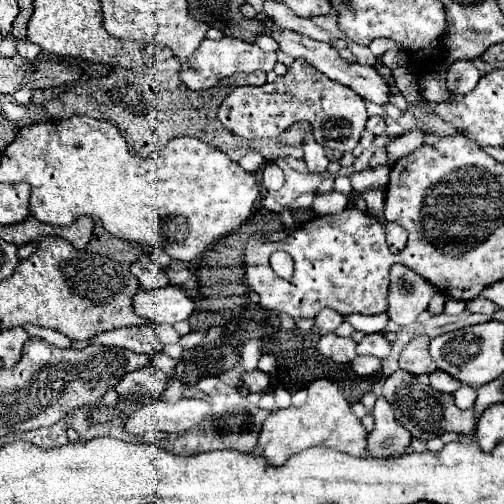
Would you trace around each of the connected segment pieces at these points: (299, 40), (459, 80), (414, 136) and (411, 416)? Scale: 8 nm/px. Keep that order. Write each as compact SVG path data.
M274 26L272 30L272 38L278 40L280 44L280 50L290 54L292 58L304 58L306 62L314 64L322 74L326 74L328 78L332 78L334 82L342 82L346 86L352 86L352 90L356 90L364 100L370 100L370 102L376 102L376 104L386 104L388 102L388 94L390 94L390 86L386 84L386 80L370 66L360 66L360 64L350 64L350 62L344 62L338 54L338 50L334 50L328 42L318 42L318 40L312 40L304 34L298 34L298 32L290 32L290 30L284 30L280 26Z
M456 60L446 68L446 84L450 92L468 94L476 88L480 80L480 70L470 60Z
M412 130L412 132L406 132L406 134L402 134L398 140L390 142L390 144L386 146L390 162L394 164L396 160L400 160L400 158L408 156L408 154L410 154L414 148L422 146L422 140L424 140L424 134L422 134L420 130Z
M396 370L382 388L382 394L386 396L386 400L392 404L392 410L396 414L396 418L400 420L400 424L414 436L420 440L430 440L436 436L442 436L444 432L456 432L456 434L470 434L476 426L476 418L474 418L474 410L460 410L456 408L452 394L444 394L444 392L436 392L430 384L422 384L416 380L416 376L404 372L404 370Z

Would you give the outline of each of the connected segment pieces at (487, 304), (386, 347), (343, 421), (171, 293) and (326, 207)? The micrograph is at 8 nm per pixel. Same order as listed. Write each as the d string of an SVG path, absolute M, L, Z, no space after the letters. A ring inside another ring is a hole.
M478 296L478 298L466 302L466 310L468 310L468 312L480 312L480 314L492 316L492 314L498 310L498 306L496 306L492 300L488 300L488 298L484 298L484 296Z
M370 334L370 336L364 336L364 340L356 346L356 352L360 356L370 354L376 358L386 358L390 354L390 342L382 334Z
M318 378L312 380L308 386L308 398L302 406L284 408L278 412L272 412L264 428L260 432L260 452L268 460L268 464L284 464L292 454L298 454L312 446L328 446L336 448L340 452L346 452L350 456L366 456L366 438L368 432L364 430L360 418L354 416L352 406L344 392L330 380L330 378Z
M166 286L160 290L138 290L132 302L136 314L148 318L150 322L174 324L186 320L194 312L192 300L176 286Z
M332 188L332 190L326 192L326 194L320 194L320 192L314 194L312 210L314 210L316 214L324 216L324 214L338 214L338 212L342 212L346 206L348 206L348 198L346 198L342 192L338 192L338 190Z

